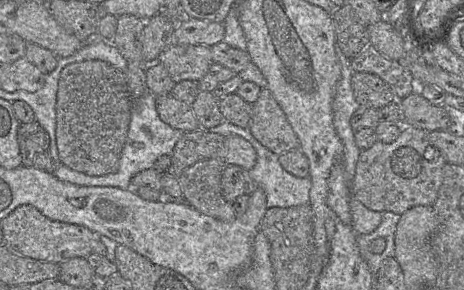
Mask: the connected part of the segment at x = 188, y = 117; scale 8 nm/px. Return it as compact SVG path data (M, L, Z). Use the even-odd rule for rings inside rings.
M173 94L156 97L156 109L160 119L174 129L186 133L201 128L191 105L177 99Z

